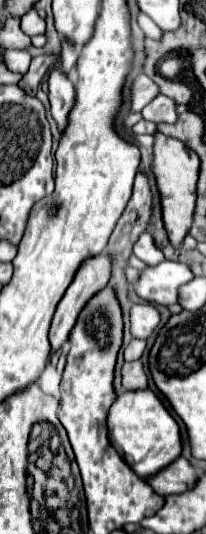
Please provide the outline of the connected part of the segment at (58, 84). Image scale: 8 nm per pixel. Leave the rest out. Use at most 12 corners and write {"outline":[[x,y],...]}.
{"outline":[[59,68],[49,74],[51,114],[59,130],[75,102],[73,82]]}

